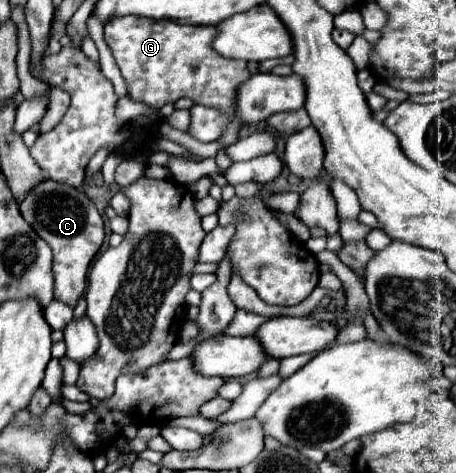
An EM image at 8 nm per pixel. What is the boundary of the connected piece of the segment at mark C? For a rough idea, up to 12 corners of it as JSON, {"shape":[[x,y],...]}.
{"shape":[[38,183],[18,209],[54,253],[54,299],[74,307],[104,241],[82,187]]}

